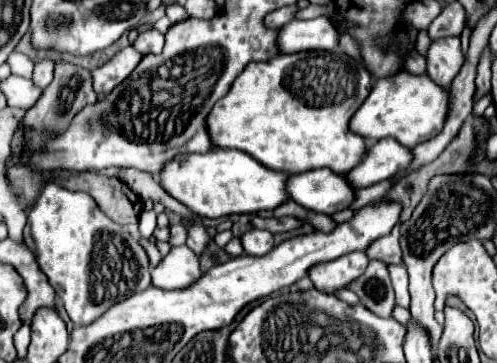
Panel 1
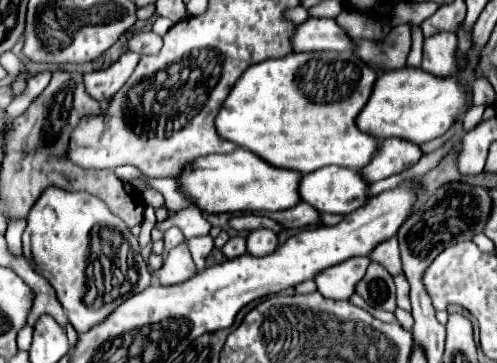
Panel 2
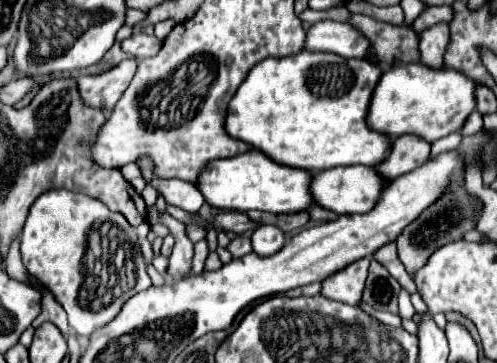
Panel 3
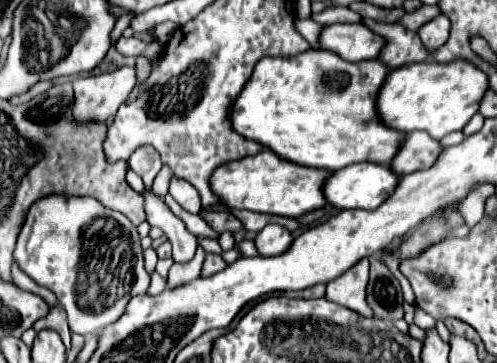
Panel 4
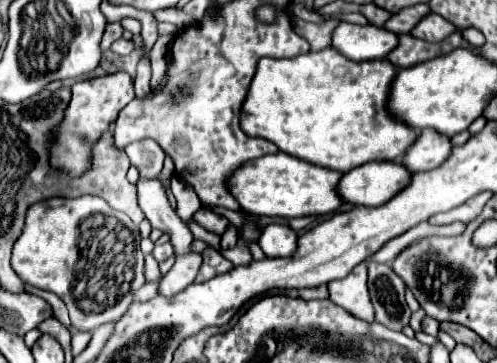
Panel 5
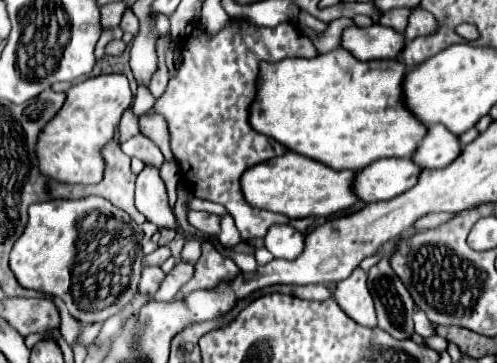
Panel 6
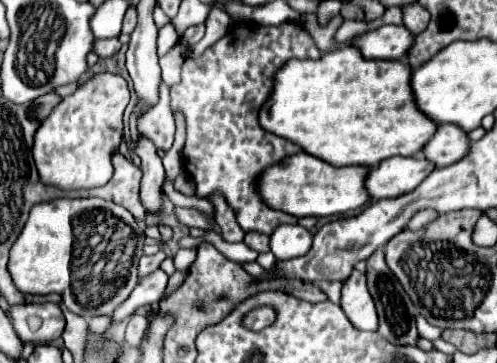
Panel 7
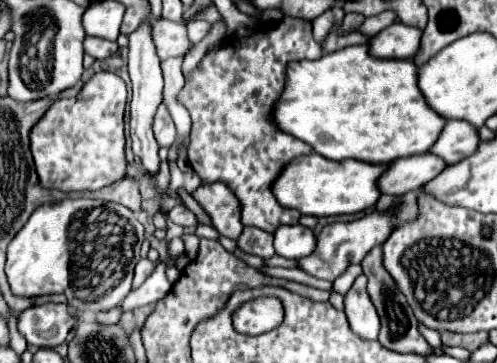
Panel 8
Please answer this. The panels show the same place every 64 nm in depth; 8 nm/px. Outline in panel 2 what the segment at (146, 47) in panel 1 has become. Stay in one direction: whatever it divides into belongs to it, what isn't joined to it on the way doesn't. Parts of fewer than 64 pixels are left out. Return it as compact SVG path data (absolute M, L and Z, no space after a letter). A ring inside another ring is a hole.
M140 30L128 40L128 48L138 54L158 54L162 48L162 36L158 36L152 30L148 30L148 32Z

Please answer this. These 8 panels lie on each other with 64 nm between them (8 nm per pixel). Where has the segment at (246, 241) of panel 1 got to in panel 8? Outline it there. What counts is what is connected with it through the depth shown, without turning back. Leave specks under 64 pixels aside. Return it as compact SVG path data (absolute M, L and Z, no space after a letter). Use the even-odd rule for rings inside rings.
M280 226L274 232L274 250L282 258L302 258L316 248L316 236L306 226Z

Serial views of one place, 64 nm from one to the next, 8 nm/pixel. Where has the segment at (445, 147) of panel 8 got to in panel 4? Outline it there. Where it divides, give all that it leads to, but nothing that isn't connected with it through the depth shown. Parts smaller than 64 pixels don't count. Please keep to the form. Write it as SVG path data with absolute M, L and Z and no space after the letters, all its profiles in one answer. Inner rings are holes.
M408 132L404 134L404 140L400 142L396 156L392 158L390 168L398 176L430 168L440 152L442 152L440 144L426 132Z

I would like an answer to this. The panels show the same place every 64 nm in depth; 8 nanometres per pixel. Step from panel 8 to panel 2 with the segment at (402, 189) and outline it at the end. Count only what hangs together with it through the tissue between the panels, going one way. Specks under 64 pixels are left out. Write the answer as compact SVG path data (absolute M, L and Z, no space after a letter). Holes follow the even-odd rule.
M320 168L300 178L300 200L318 212L350 214L364 206L368 184L360 172L348 168Z

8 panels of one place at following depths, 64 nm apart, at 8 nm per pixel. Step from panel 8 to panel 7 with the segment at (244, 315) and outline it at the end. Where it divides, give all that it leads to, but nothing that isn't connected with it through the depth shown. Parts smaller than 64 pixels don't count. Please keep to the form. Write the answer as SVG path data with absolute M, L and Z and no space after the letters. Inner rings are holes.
M264 306L264 308L256 308L252 310L246 318L244 318L244 324L250 328L250 330L260 330L260 328L266 328L270 326L274 320L272 316L274 312L270 310L270 306Z

